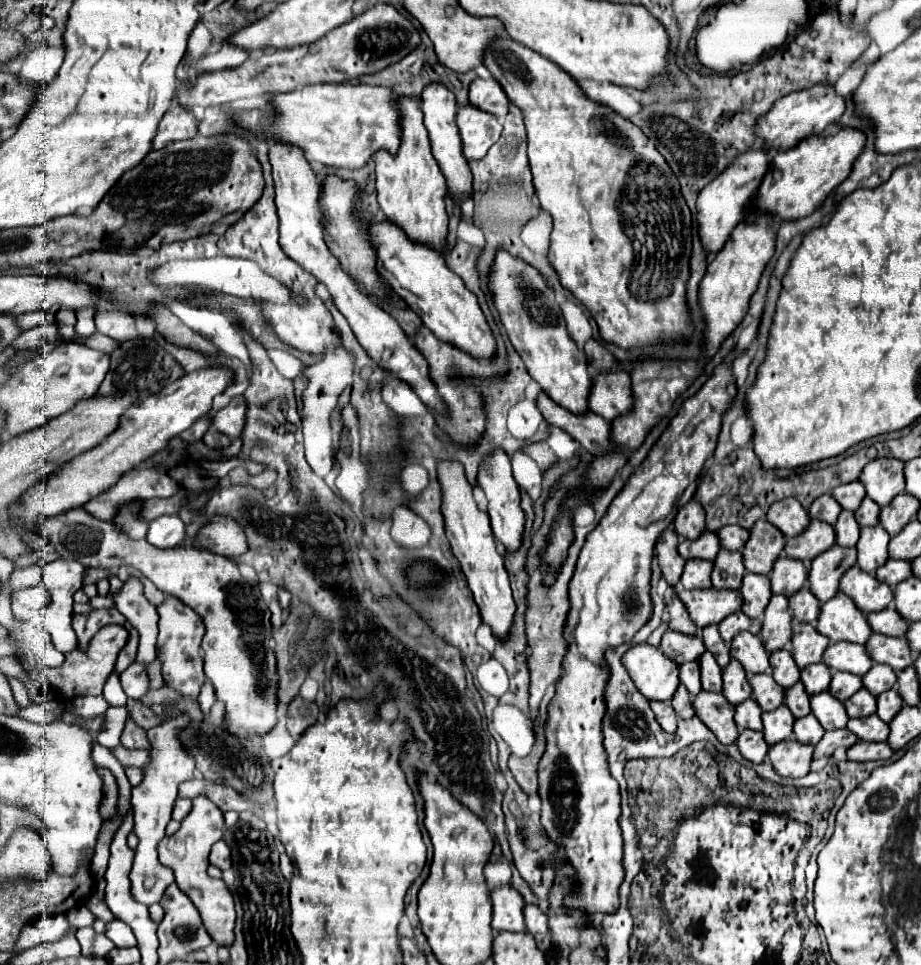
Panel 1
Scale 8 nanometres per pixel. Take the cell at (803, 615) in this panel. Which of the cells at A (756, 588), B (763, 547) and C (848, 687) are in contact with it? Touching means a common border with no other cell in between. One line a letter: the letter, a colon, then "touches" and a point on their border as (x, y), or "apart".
A: apart
B: apart
C: apart

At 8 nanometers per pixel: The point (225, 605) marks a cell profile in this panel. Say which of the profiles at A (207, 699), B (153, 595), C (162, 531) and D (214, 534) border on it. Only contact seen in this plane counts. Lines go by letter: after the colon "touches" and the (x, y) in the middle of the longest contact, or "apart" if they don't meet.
A: touches (212, 688)
B: touches (159, 589)
C: touches (161, 547)
D: touches (212, 551)

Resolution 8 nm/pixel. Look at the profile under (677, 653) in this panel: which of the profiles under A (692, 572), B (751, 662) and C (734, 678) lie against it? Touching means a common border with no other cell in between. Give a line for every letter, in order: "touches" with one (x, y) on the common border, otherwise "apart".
A: apart
B: apart
C: apart

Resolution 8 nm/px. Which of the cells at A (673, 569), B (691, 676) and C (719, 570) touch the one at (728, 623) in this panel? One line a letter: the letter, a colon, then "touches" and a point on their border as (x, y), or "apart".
A: apart
B: apart
C: apart

